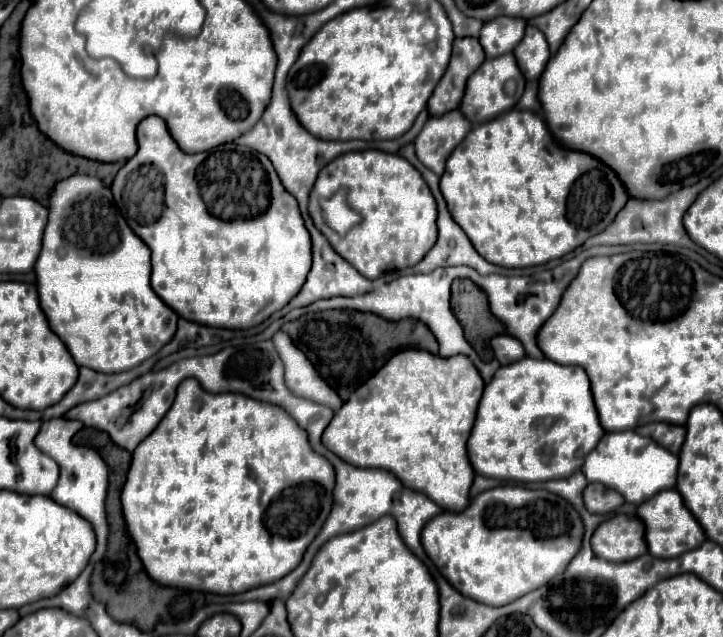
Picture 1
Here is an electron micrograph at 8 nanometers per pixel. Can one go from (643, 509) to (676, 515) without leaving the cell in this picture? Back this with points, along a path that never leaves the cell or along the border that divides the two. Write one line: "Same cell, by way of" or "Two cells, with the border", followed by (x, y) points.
Same cell, by way of (673, 519)

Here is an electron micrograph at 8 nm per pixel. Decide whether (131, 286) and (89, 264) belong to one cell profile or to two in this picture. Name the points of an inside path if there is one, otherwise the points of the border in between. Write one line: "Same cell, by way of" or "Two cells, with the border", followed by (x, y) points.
Same cell, by way of (112, 267)

